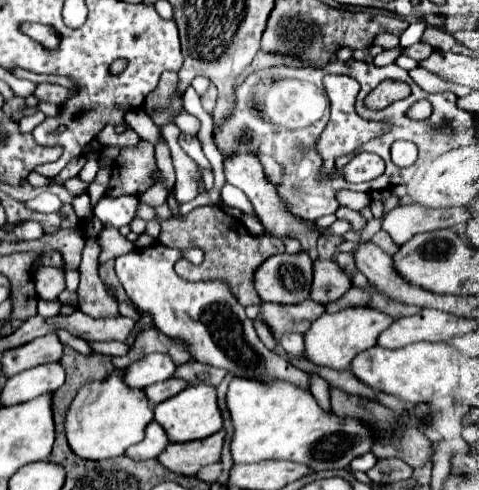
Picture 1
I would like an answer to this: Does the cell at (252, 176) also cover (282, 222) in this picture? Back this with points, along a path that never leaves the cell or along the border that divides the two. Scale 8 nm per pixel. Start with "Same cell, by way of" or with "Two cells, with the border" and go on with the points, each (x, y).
Same cell, by way of (265, 198)

